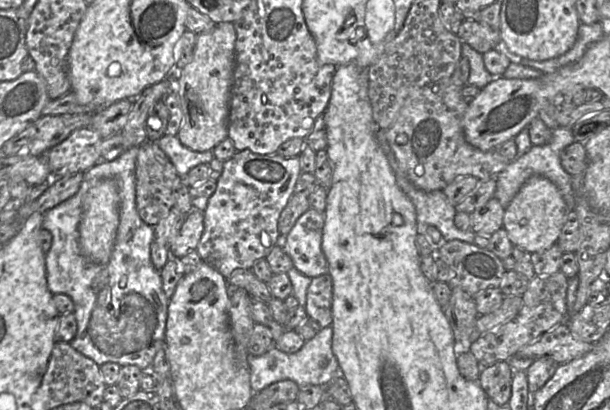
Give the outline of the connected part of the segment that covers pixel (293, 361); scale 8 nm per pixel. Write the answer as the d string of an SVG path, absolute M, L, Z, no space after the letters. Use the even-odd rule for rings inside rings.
M331 326L322 328L313 338L304 342L300 350L287 354L275 346L260 356L248 355L247 361L250 370L250 387L253 393L258 393L272 383L282 380L292 380L299 388L306 385L319 385L326 387L337 375L339 365L332 352Z

